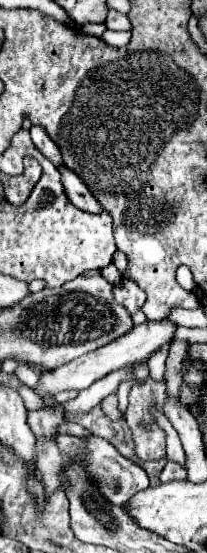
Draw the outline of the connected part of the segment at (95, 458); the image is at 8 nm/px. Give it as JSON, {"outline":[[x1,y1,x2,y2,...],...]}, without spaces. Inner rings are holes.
{"outline":[[58,435,56,437,58,449,64,457,70,455,78,455,80,449,86,449,86,455,82,459,86,459,88,467,90,467,90,479,94,479,94,483,98,483,98,489,102,491,102,495,106,495,106,499,110,499,112,503,126,507,126,503,138,493,148,489,148,475,146,471,136,465,134,461,128,461,126,457,122,457,108,441,100,439,100,437,72,437,72,435]]}

